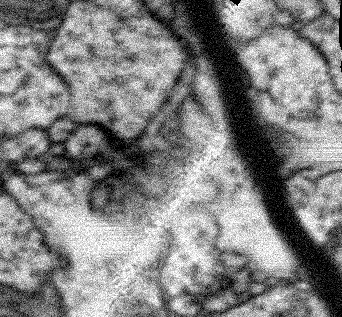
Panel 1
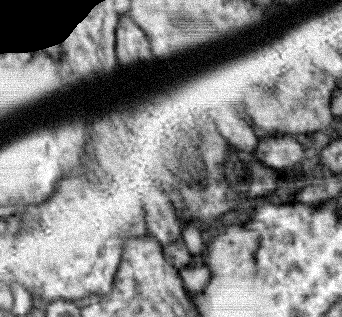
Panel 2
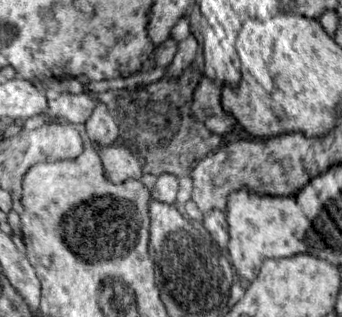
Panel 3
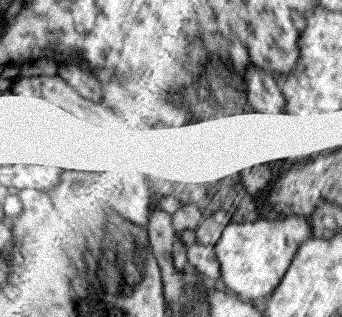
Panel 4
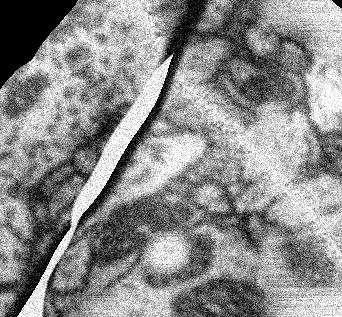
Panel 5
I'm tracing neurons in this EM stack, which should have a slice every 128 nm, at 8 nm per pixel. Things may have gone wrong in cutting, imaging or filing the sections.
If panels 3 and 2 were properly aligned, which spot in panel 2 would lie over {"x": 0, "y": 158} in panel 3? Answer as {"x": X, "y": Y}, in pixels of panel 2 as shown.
{"x": 329, "y": 84}

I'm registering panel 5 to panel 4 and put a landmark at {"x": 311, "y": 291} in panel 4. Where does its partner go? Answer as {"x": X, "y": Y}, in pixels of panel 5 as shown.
{"x": 340, "y": 118}

